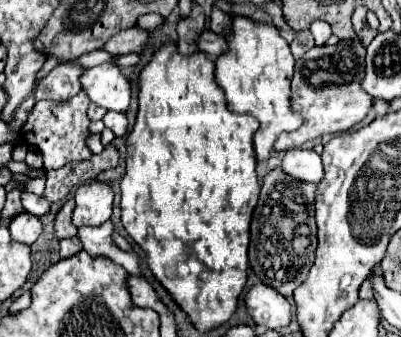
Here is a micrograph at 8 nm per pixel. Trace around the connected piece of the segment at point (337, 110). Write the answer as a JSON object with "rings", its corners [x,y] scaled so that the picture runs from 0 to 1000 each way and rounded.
{"rings":[[[895,104],[880,110],[880,122],[845,122],[840,134],[825,139],[781,139],[776,151],[766,151],[741,187],[736,187],[736,223],[726,234],[726,282],[731,282],[731,323],[756,335],[756,371],[731,389],[731,395],[711,395],[691,412],[686,424],[686,448],[711,448],[726,436],[746,436],[761,418],[805,407],[815,395],[855,395],[865,383],[875,383],[880,371],[890,371],[895,359],[910,353],[910,341],[920,335],[925,312],[930,312],[930,288],[900,258],[900,234],[910,223],[910,134],[900,122]]]}

